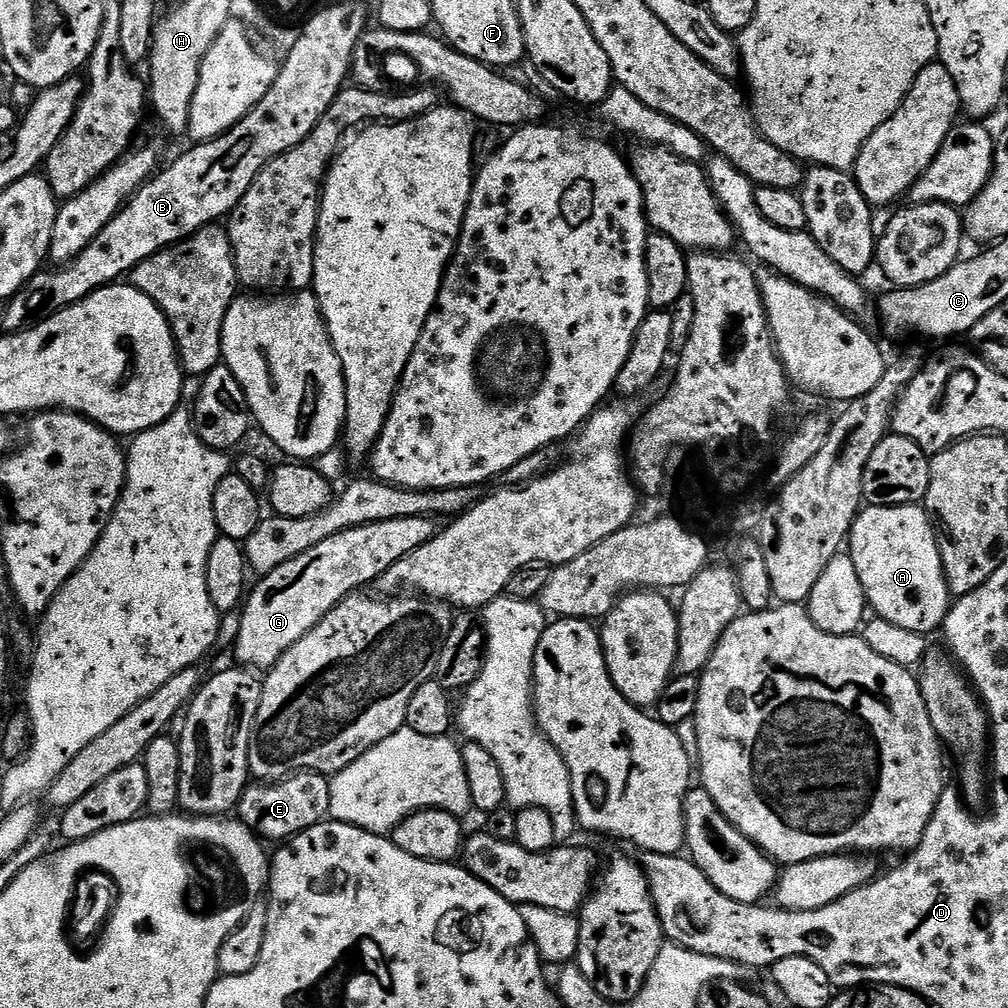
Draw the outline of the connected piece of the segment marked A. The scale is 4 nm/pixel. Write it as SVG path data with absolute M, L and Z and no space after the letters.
M920 504L865 507L852 524L846 552L854 562L854 570L858 570L858 582L862 582L867 607L874 609L879 619L894 622L894 626L902 626L902 630L925 634L932 634L935 628L937 631L943 625L950 607L950 593L944 577L938 533Z

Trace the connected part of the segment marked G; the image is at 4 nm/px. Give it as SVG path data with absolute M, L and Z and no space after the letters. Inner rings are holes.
M430 516L363 524L342 530L326 538L326 542L310 546L306 554L282 562L278 570L263 577L260 585L247 593L242 605L242 630L238 630L234 645L234 653L240 659L237 661L256 670L273 668L278 658L282 658L294 642L314 630L314 626L318 626L334 606L341 604L347 596L367 589L364 588L367 584L375 585L380 576L394 566L394 562L430 542L437 531L437 521Z

